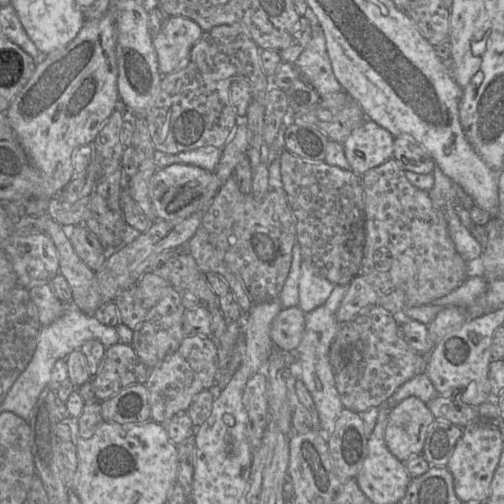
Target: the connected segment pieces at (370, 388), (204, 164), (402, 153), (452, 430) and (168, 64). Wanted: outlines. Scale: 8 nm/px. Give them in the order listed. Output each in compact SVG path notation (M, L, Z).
M381 307L362 310L352 321L342 324L329 350L329 361L333 368L336 389L344 409L362 413L385 403L402 385L417 375L425 374L427 360L411 348L403 338L400 324L395 317Z
M204 146L175 154L162 154L155 150L154 159L158 169L172 164L189 164L214 172L219 164L222 149L215 146Z
M410 135L394 138L393 158L403 170L418 174L430 174L436 167L430 154Z
M435 420L427 433L422 455L431 467L446 467L463 428L450 422Z
M165 16L160 31L153 36L160 73L165 76L178 70L188 59L202 28L184 16Z

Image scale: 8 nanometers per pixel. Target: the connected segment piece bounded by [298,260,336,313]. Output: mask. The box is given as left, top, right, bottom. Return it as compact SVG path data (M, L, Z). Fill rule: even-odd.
M302 260L298 306L305 313L315 310L327 301L335 286L318 274L309 262Z

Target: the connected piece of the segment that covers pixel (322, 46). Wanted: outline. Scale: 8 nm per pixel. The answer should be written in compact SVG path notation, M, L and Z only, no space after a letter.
M307 9L301 17L307 18L311 23L311 39L295 61L295 66L321 97L341 91L342 87L332 71L323 30L315 14Z

